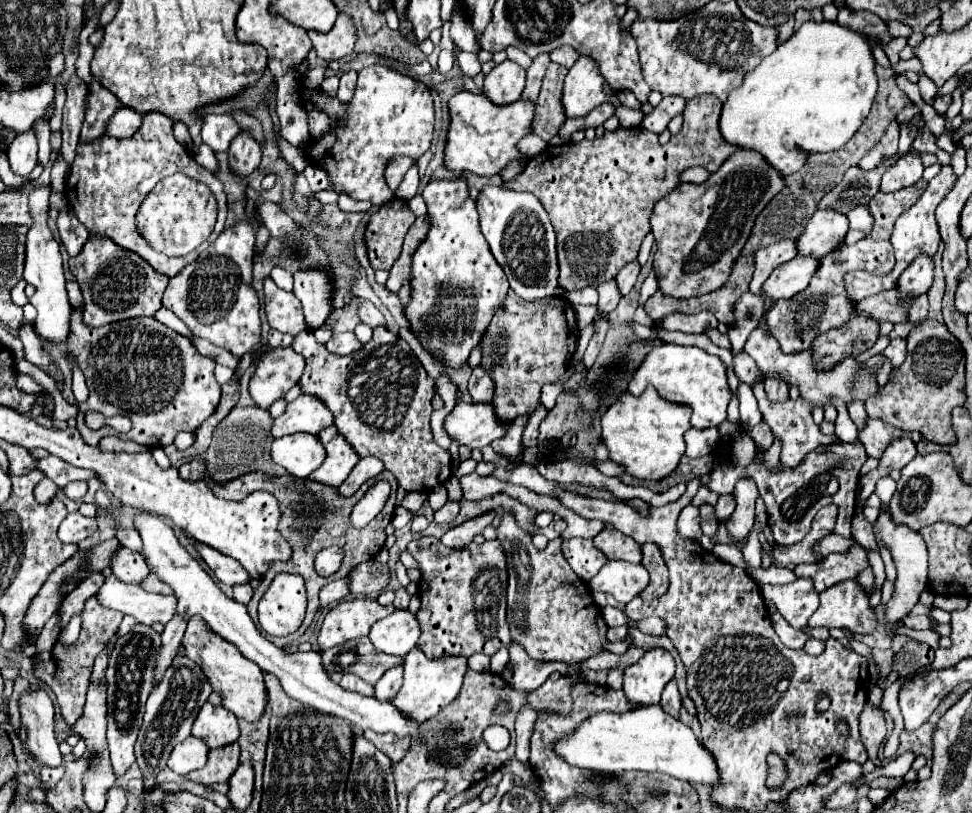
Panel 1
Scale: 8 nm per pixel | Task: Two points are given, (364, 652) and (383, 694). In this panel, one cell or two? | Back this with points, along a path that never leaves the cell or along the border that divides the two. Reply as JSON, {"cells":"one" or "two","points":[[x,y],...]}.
{"cells":"two","points":[[374,686],[385,674],[385,671],[402,664]]}

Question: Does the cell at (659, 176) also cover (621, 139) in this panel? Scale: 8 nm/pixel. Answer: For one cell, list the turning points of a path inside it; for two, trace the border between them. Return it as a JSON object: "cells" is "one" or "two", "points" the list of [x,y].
{"cells":"one","points":[[648,170],[632,153],[628,142]]}

